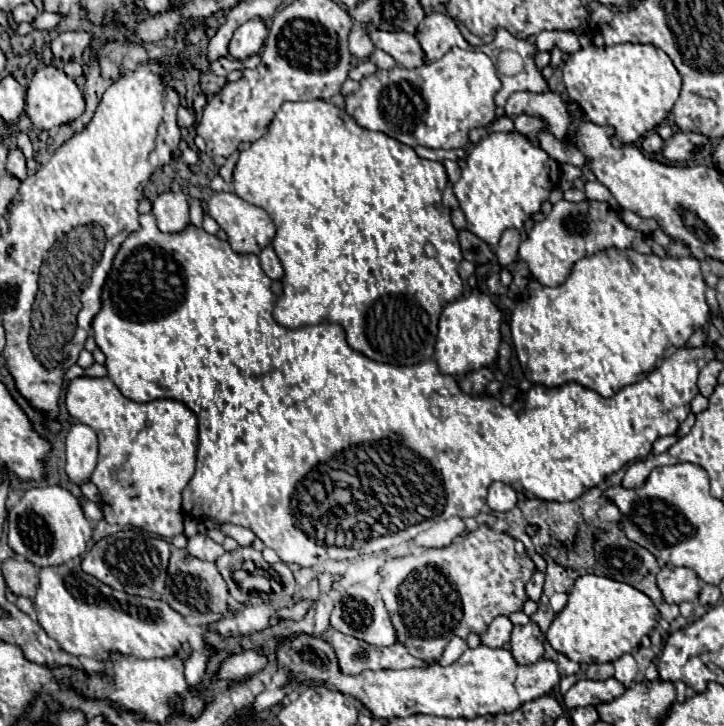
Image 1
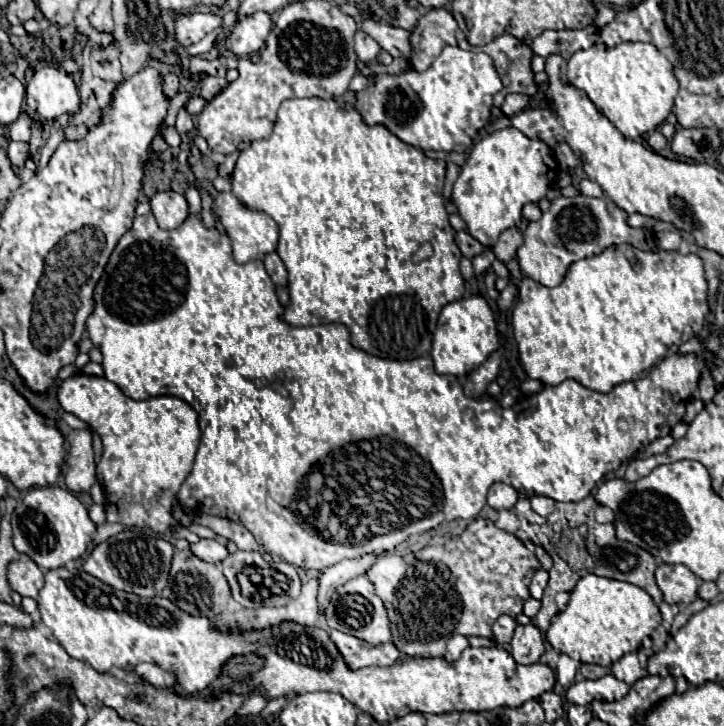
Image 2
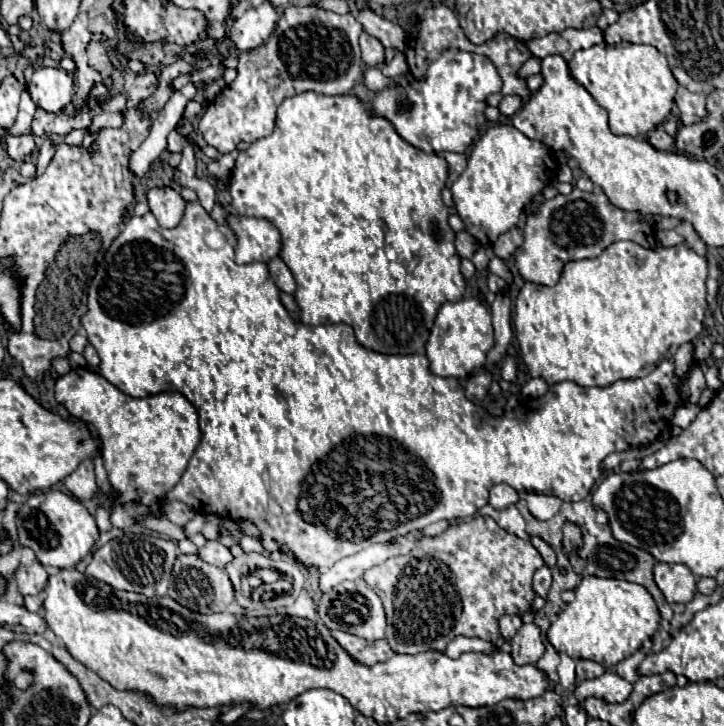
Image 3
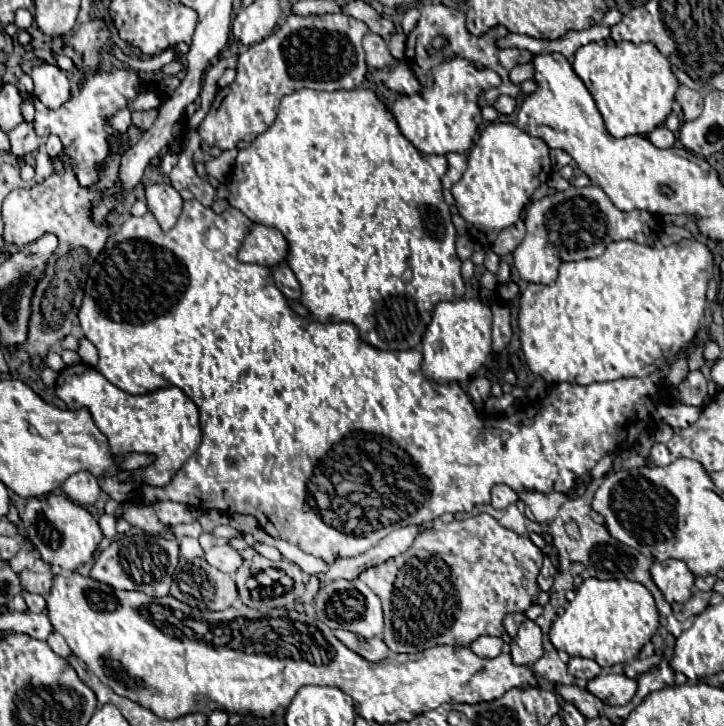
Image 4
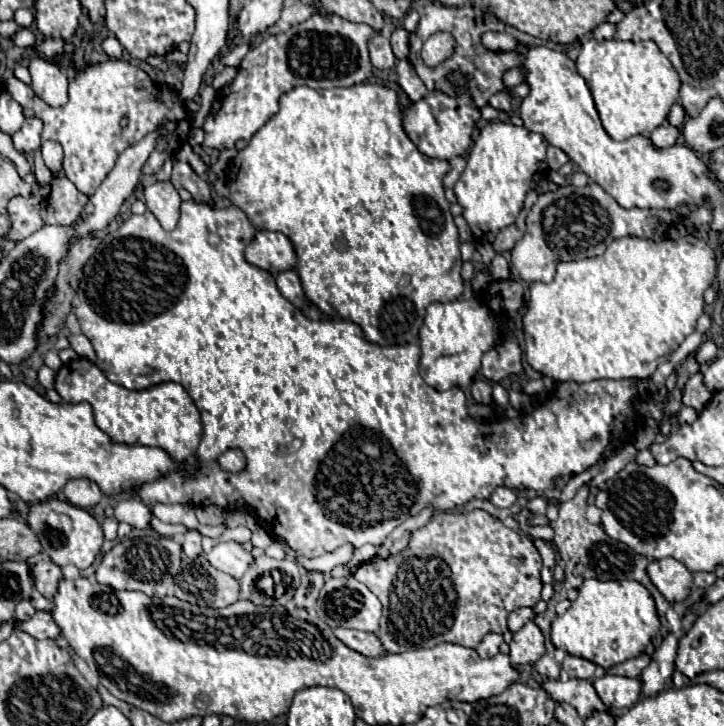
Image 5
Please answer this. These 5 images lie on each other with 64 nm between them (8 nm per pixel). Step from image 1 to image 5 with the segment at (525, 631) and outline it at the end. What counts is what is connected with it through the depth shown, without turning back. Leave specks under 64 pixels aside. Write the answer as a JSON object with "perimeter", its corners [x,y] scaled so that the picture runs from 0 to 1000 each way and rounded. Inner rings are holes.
{"perimeter":[[[729,854],[704,884],[704,912],[707,917],[738,915],[751,901],[751,876],[746,865]]]}

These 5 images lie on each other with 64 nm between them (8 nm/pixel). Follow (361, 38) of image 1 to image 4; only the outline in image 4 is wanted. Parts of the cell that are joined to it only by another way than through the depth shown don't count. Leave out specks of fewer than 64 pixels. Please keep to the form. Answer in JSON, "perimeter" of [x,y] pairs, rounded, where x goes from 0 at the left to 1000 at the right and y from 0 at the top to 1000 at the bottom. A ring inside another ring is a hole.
{"perimeter":[[[508,44],[503,50],[503,69],[506,69],[506,88],[511,94],[522,94],[525,96],[525,94],[541,91],[541,85],[544,85],[533,55],[528,50],[522,50],[522,47]]]}

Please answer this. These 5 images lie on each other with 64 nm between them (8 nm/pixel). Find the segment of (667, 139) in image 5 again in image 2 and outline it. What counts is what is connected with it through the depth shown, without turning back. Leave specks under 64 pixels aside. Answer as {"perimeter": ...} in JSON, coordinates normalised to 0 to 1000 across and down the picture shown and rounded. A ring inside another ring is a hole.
{"perimeter":[[[901,179],[895,187],[892,187],[892,198],[906,207],[906,209],[914,209],[920,201],[923,201],[923,193],[917,190],[917,185],[912,179]]]}

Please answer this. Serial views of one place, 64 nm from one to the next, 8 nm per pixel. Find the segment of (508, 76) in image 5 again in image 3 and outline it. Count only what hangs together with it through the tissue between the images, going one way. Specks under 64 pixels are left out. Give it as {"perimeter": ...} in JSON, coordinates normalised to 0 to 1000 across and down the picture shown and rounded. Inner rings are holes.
{"perimeter":[[[732,80],[729,85],[724,85],[715,96],[715,107],[729,107],[729,105],[738,105],[746,99],[746,83],[743,80]]]}

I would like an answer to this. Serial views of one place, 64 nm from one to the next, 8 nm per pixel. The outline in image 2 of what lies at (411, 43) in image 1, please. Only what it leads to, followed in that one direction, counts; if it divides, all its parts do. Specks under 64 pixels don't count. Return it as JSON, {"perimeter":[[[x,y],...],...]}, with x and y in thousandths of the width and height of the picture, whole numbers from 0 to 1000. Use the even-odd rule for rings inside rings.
{"perimeter":[[[503,25],[500,30],[500,41],[506,47],[511,47],[533,72],[539,72],[544,80],[561,80],[566,83],[566,72],[569,72],[569,61],[564,55],[566,44],[539,36],[533,30],[525,30],[519,25]]]}

